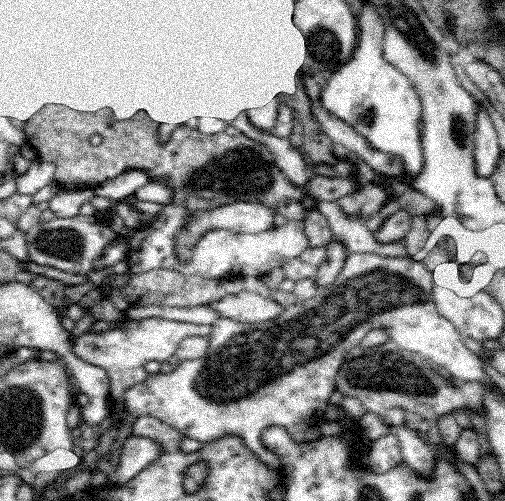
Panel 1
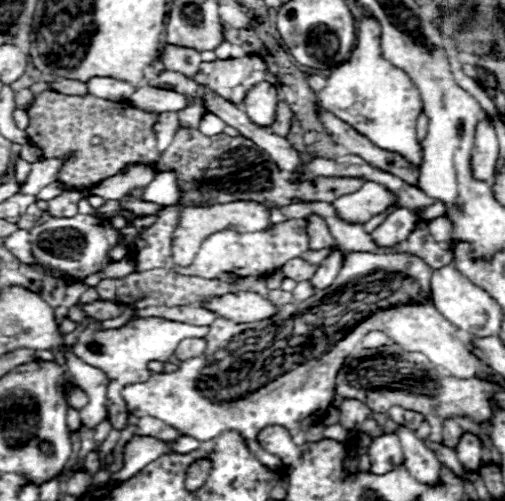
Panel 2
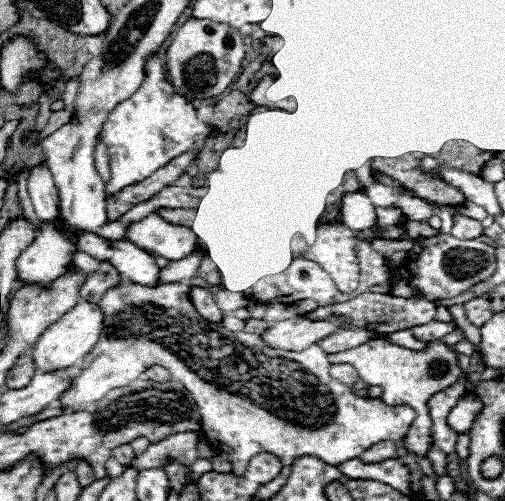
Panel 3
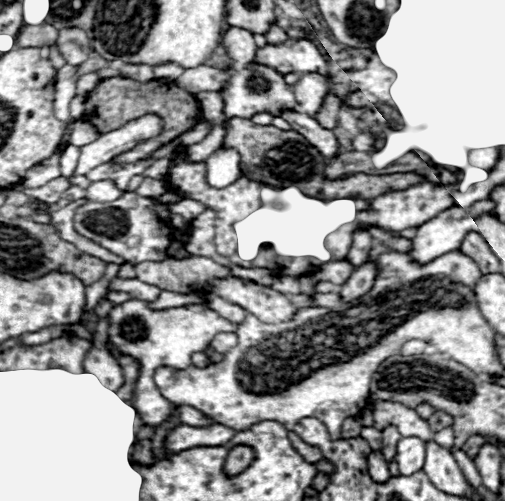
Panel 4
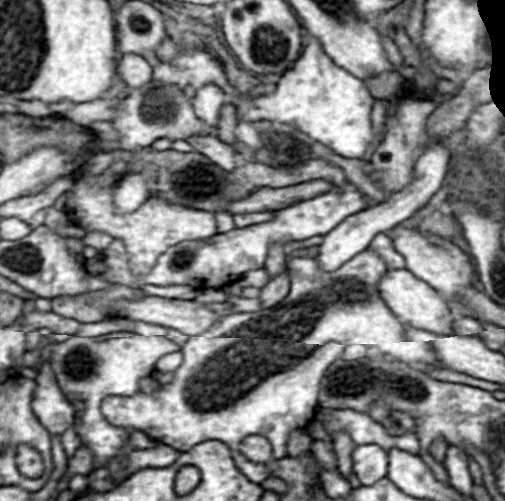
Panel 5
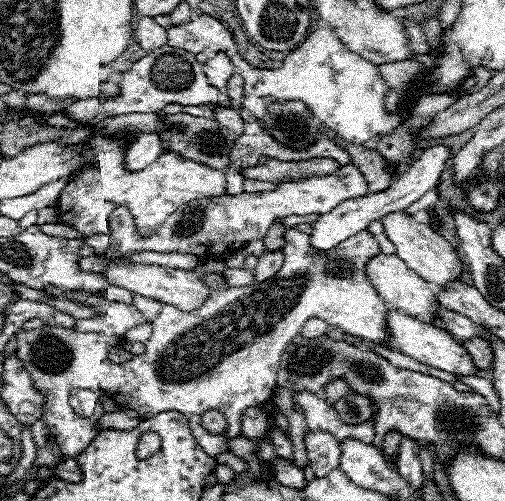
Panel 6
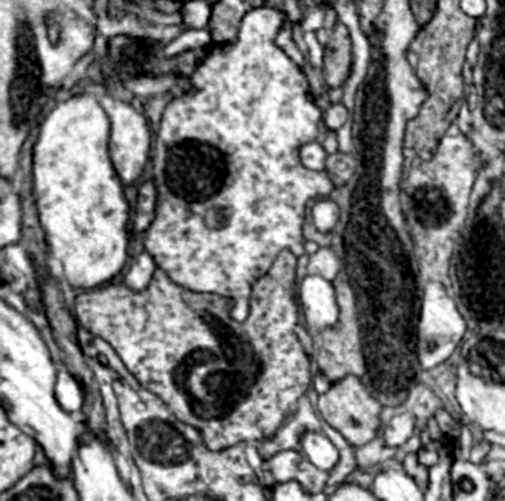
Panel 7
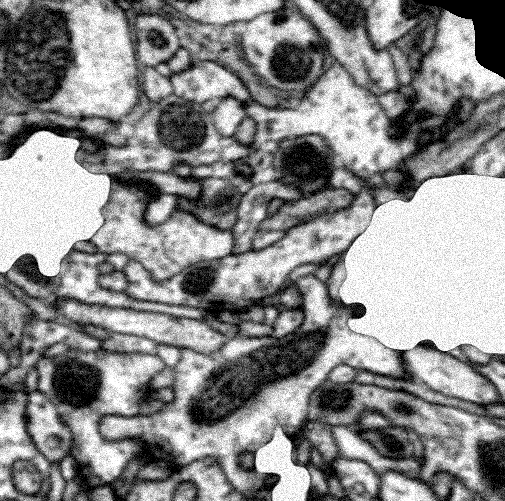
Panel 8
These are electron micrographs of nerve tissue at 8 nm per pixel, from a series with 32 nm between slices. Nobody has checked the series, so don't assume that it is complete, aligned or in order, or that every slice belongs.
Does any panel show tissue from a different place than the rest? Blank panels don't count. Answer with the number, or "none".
7

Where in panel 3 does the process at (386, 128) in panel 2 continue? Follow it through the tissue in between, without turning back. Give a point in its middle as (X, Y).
(145, 133)

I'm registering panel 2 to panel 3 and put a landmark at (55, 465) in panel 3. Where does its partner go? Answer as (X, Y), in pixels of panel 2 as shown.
(482, 427)

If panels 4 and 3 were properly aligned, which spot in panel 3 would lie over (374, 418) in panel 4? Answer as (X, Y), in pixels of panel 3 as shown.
(195, 452)

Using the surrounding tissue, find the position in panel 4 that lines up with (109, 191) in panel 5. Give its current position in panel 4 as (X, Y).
(206, 161)

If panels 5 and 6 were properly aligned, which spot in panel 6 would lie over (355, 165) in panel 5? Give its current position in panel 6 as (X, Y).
(359, 151)

